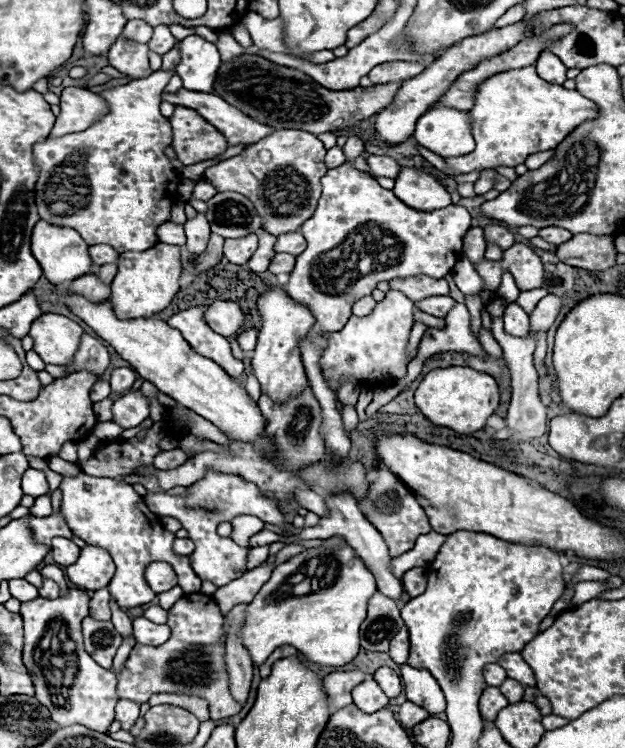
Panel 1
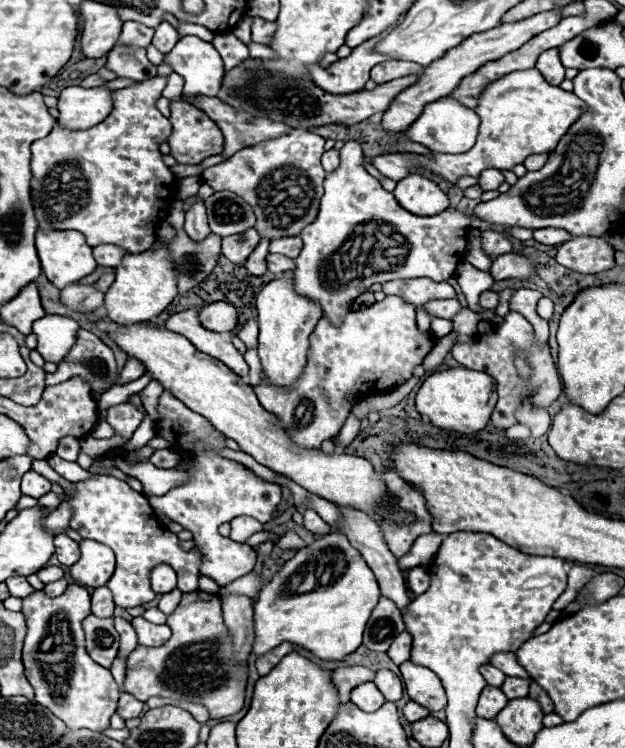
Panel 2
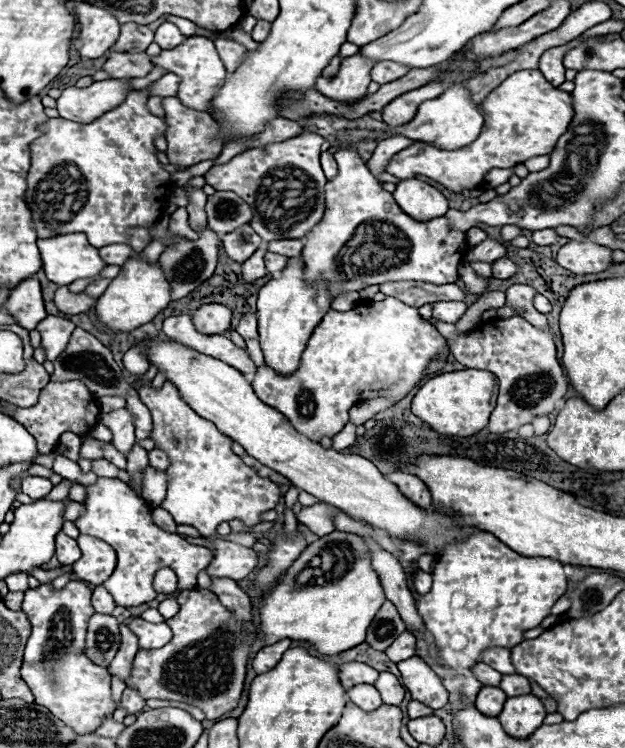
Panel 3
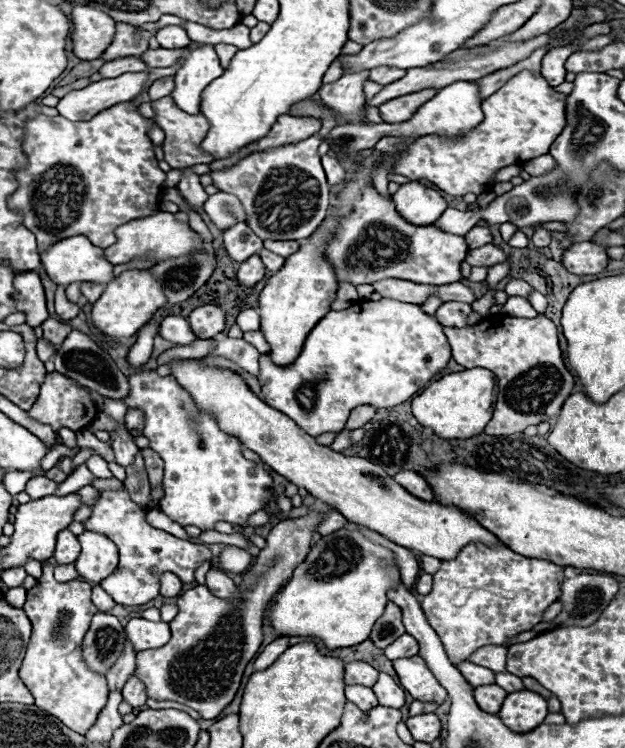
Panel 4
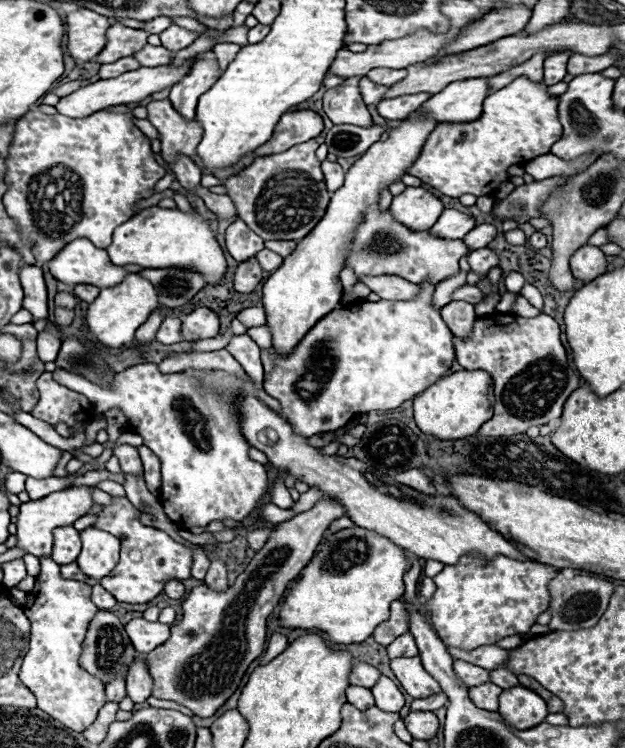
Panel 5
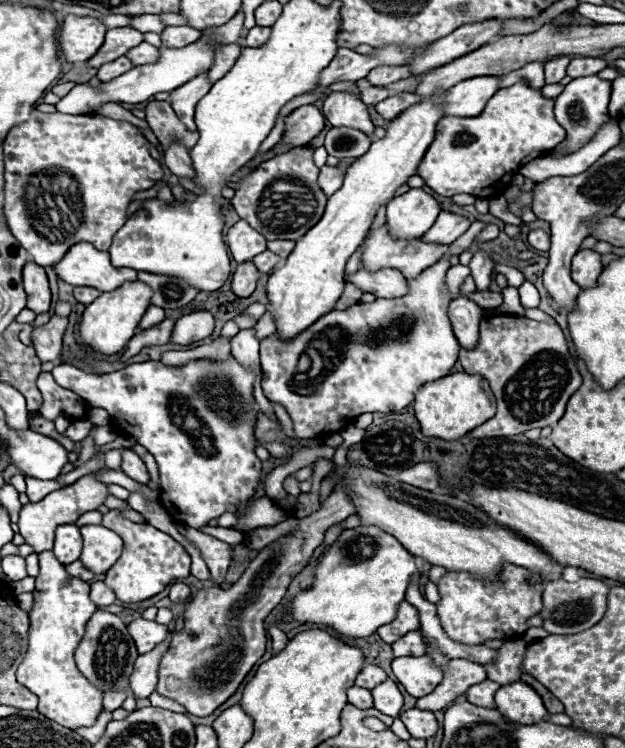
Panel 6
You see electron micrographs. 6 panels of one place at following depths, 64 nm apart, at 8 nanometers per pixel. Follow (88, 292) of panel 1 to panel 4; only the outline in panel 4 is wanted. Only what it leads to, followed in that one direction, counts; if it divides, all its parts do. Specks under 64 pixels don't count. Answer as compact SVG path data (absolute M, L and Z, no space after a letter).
M58 286L58 290L56 290L56 312L58 312L58 316L62 318L62 320L72 320L80 310L82 310L82 306L86 304L86 300L80 300L80 302L70 302L68 298L66 298L66 292L64 292L66 288L64 286Z

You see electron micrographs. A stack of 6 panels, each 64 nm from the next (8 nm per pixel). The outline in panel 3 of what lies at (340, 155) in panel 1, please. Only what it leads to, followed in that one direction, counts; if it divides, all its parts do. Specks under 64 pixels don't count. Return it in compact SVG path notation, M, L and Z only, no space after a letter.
M322 152L322 168L324 168L324 172L326 172L326 178L334 178L336 174L338 174L338 164L336 164L336 160L334 160L334 154L330 154L330 152Z

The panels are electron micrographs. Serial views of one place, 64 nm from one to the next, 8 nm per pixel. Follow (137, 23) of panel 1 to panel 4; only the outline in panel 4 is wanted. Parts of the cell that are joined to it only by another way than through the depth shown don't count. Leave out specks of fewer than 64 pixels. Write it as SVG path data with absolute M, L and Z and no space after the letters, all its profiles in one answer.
M116 24L116 36L112 40L112 44L106 48L106 52L102 54L104 60L110 60L112 56L118 58L122 54L144 54L148 50L148 42L152 38L152 32L130 26L130 24Z

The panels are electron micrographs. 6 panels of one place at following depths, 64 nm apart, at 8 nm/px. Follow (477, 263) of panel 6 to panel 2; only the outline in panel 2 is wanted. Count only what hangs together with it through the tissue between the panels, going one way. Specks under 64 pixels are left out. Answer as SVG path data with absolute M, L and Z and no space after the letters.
M486 230L482 232L482 250L486 254L508 254L512 250L512 240L506 236L506 232Z

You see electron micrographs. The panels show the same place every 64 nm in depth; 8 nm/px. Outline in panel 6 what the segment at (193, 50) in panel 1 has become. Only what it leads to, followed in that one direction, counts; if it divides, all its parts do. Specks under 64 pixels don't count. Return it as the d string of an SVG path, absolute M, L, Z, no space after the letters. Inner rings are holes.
M142 42L142 44L136 46L134 50L130 50L126 56L132 58L132 62L134 62L136 66L138 66L138 64L154 64L154 62L158 62L158 58L160 58L160 48L152 46L152 44L148 44L148 42ZM202 72L196 78L192 78L190 82L186 82L170 92L170 104L176 110L178 118L188 126L188 130L196 130L194 110L196 110L196 104L200 102L200 98L204 94L208 94L210 88L212 86L208 82L208 72Z

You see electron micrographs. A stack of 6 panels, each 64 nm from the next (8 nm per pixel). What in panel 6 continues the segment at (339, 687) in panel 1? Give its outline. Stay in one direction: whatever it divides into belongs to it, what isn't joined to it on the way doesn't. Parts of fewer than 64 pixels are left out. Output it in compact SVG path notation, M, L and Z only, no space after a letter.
M368 664L368 666L364 666L364 668L358 672L354 684L360 686L360 688L368 688L368 690L372 690L372 688L374 688L376 684L380 684L384 678L388 678L388 676L386 676L386 672L384 672L382 668Z

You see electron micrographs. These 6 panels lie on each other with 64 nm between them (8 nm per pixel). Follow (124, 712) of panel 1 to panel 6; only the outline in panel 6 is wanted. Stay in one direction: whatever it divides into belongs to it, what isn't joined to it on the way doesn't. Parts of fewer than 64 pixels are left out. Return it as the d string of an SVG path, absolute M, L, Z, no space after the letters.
M164 640L160 646L156 646L156 650L152 650L152 654L144 654L136 658L134 670L128 680L134 698L148 698L154 692L158 682L158 660L166 652L168 644L170 640Z

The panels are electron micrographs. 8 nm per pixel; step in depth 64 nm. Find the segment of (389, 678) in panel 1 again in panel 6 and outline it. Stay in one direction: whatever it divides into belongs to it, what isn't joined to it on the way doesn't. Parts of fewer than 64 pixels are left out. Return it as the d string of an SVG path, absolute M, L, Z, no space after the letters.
M384 680L372 690L374 696L374 708L380 710L386 716L398 716L402 710L402 694L398 686L392 680Z

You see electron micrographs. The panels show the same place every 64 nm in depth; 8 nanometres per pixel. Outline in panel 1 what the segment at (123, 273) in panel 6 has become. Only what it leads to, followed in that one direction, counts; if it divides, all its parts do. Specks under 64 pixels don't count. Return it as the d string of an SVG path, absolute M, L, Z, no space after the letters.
M38 220L32 230L30 248L32 248L34 258L40 262L44 276L52 284L72 282L76 278L84 276L86 272L90 272L90 268L92 268L92 260L88 258L88 244L80 238L80 234L76 230L66 228L66 226L54 226L54 224L48 224L46 220Z

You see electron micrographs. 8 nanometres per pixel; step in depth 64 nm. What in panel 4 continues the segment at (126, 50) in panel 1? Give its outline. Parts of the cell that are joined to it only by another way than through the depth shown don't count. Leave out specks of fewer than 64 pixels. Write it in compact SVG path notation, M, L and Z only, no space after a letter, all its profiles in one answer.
M122 56L122 58L114 58L114 60L106 62L100 68L100 74L104 78L116 78L126 72L146 72L146 70L148 70L148 66L140 56Z

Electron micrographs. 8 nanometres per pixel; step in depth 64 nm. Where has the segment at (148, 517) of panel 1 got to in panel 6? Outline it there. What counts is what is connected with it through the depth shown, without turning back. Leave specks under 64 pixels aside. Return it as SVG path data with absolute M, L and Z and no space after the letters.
M114 508L102 516L102 526L116 530L116 534L120 534L120 538L124 540L120 562L116 562L116 566L112 566L112 570L108 570L104 578L104 584L116 592L118 600L142 602L160 594L172 582L190 576L190 556L174 538L156 530L154 526L130 522L122 512L124 508Z

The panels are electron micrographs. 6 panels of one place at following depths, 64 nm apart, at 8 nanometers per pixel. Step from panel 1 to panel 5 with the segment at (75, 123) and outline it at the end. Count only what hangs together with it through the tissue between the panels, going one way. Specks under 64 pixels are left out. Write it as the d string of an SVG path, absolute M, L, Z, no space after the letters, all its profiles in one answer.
M190 60L184 62L184 66L180 68L174 68L172 64L168 66L158 66L158 68L138 68L138 70L132 70L132 72L124 72L120 74L118 78L110 78L110 80L98 80L94 84L88 84L88 86L82 86L78 88L76 92L60 98L60 102L56 104L56 110L68 118L86 118L86 116L92 116L94 112L98 110L104 110L104 108L110 108L110 106L118 106L118 104L130 104L130 102L140 102L144 100L146 96L150 96L152 92L158 92L158 90L164 90L164 88L172 88L190 68Z

